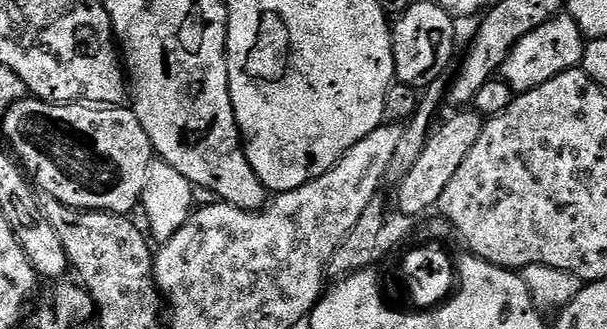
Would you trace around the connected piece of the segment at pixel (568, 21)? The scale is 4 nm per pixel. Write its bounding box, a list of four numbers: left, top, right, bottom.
[502,16,585,94]

